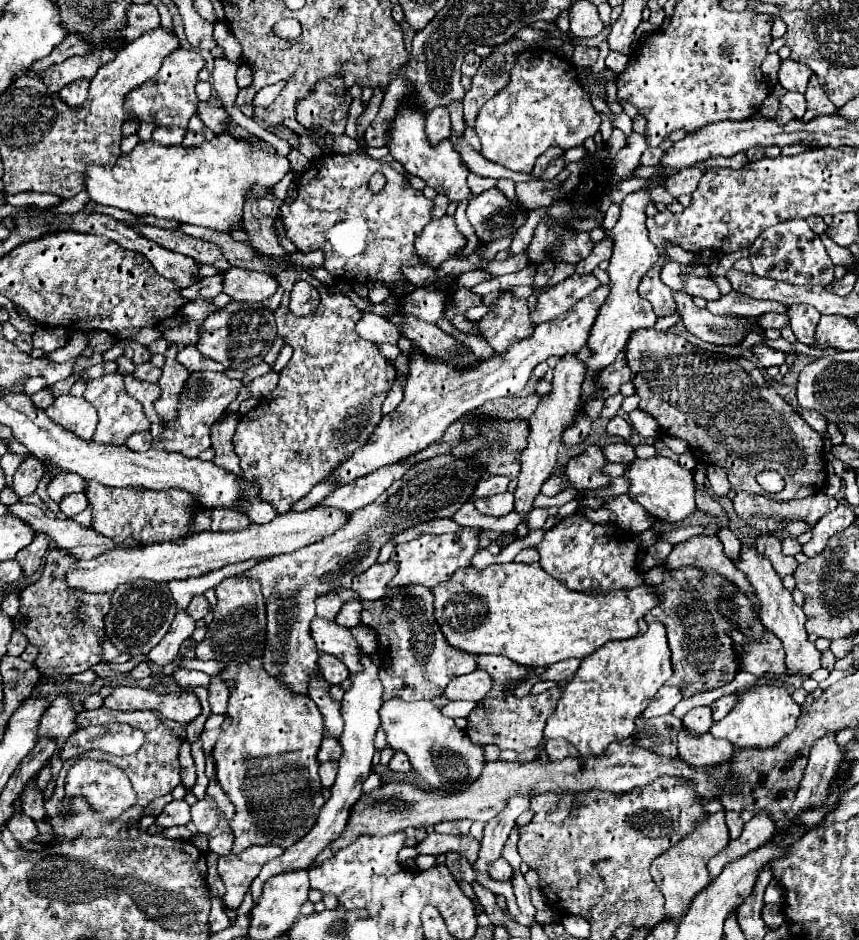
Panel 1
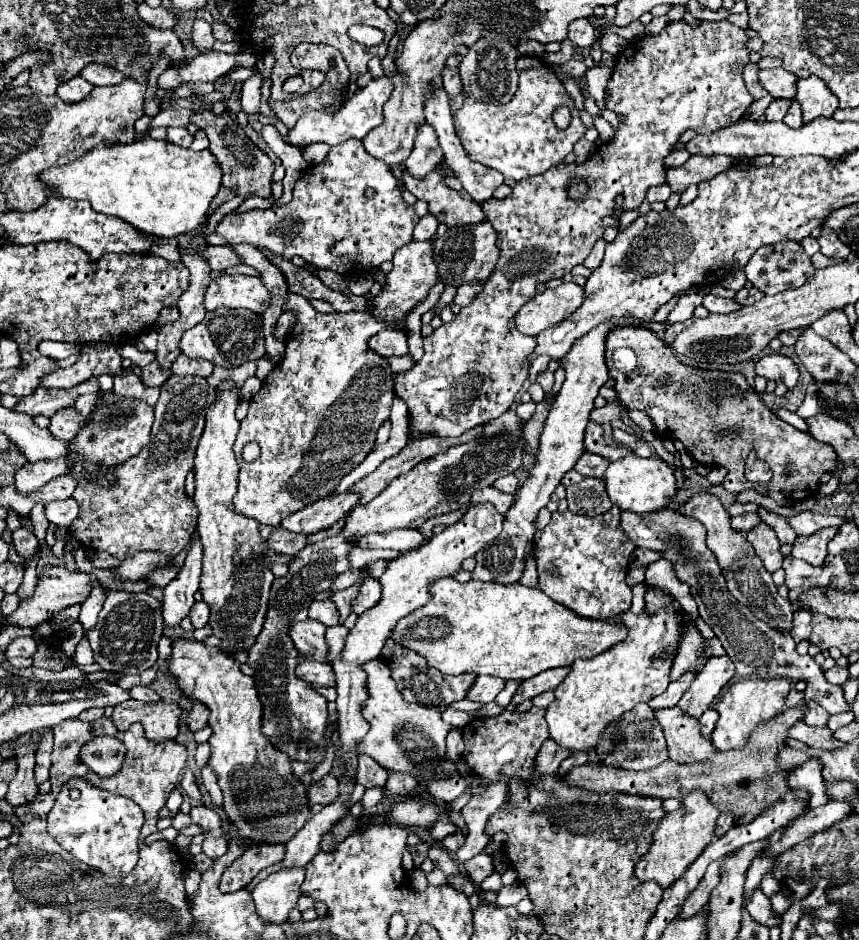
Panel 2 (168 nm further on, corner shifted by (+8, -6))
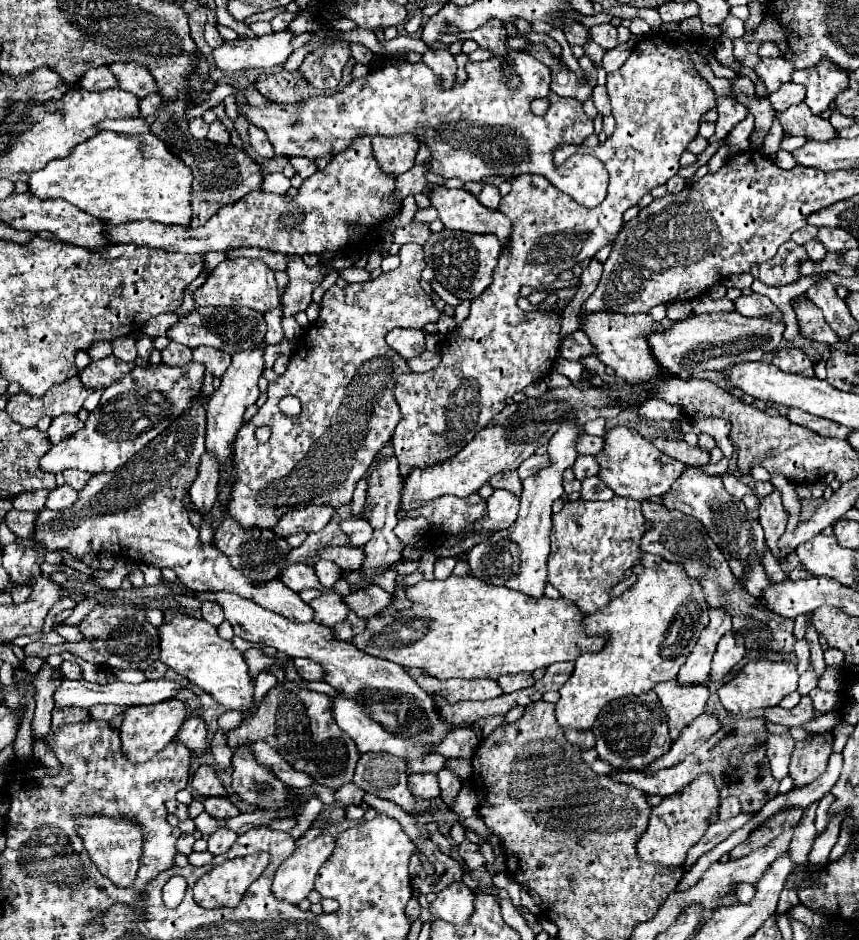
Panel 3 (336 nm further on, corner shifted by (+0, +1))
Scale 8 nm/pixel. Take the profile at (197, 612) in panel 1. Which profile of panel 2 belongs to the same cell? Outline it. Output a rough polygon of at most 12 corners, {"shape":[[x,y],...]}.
{"shape":[[195,602],[189,612],[195,628],[207,626],[209,606]]}

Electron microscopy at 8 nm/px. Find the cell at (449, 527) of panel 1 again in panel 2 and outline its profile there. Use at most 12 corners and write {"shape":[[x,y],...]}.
{"shape":[[391,530],[357,538],[359,548],[409,550],[423,542],[419,530]]}

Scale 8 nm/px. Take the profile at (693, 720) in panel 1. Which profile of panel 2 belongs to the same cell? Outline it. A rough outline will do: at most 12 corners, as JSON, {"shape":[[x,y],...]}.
{"shape":[[729,656],[705,662],[679,708],[699,718],[735,676]]}

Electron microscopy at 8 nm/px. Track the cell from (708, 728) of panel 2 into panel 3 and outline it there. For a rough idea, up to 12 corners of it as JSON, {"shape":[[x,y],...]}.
{"shape":[[717,713],[697,717],[677,741],[669,755],[647,767],[659,771],[671,767],[699,749],[721,729]]}

